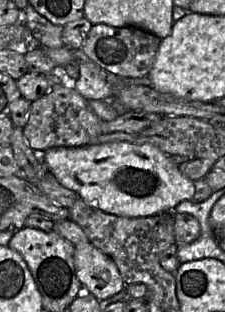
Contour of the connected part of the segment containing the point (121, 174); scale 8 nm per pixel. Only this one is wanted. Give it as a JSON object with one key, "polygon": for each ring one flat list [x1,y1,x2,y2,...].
{"polygon":[[111,142,76,148,51,148,36,155,42,156,47,171,65,188,74,191,88,205,105,213,127,218,142,218,171,214,176,205,192,200,194,181,185,177,174,160,152,144]]}

